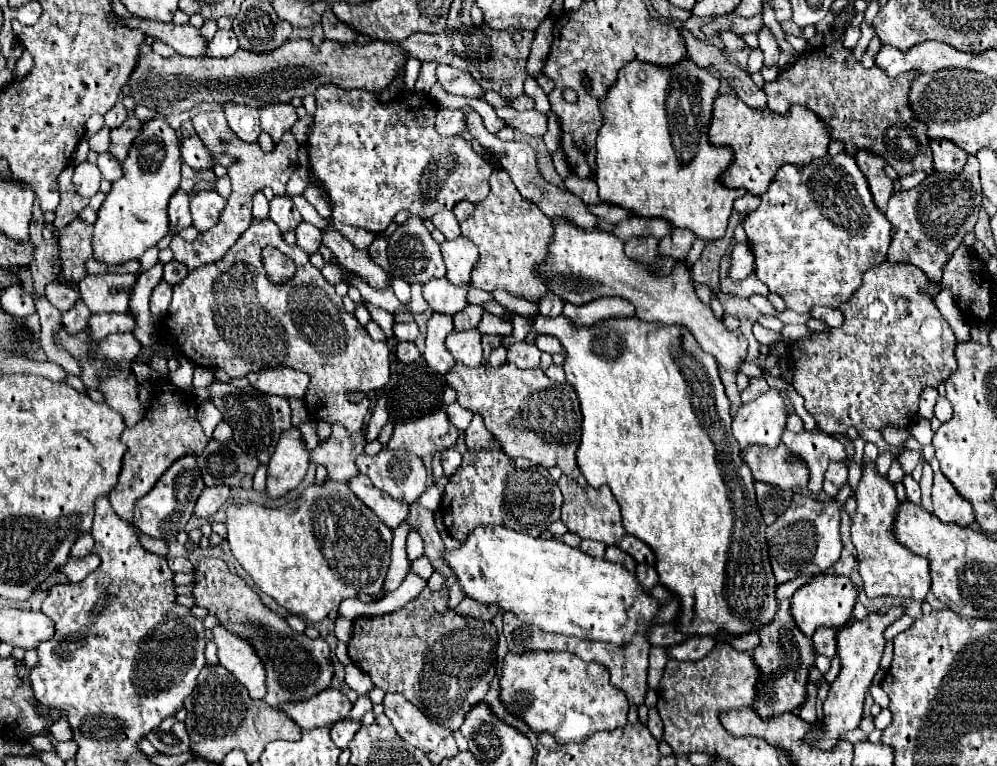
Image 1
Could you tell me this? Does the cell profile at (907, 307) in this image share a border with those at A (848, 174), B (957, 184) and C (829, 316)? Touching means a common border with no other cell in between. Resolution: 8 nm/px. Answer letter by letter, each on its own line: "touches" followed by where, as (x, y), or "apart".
A: touches (861, 282)
B: touches (913, 265)
C: touches (843, 318)

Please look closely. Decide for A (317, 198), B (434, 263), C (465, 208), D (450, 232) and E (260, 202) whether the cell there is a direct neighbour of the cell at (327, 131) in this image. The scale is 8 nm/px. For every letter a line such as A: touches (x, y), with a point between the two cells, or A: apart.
A: touches (329, 199)
B: touches (419, 216)
C: touches (462, 200)
D: touches (440, 211)
E: apart

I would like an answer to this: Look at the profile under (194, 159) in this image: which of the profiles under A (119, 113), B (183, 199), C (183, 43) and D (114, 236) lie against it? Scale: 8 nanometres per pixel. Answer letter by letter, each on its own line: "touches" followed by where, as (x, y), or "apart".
A: apart
B: apart
C: apart
D: touches (180, 149)

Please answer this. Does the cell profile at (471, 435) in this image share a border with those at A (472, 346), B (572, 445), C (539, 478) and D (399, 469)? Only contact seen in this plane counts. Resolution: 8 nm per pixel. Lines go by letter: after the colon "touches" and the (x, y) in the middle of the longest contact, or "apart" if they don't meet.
A: apart
B: touches (488, 429)
C: touches (485, 449)
D: apart

